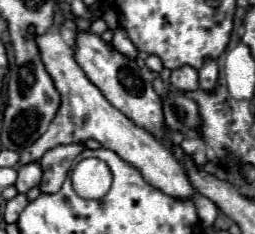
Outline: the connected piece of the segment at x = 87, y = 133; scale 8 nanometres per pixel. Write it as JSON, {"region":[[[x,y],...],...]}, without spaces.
{"region":[[[29,27],[29,33],[35,35],[35,43],[39,47],[43,65],[47,67],[57,91],[61,93],[61,109],[57,111],[57,117],[51,121],[49,129],[33,145],[23,149],[19,165],[39,161],[43,157],[43,153],[47,153],[49,149],[53,149],[57,145],[71,145],[71,143],[83,143],[87,139],[95,139],[105,149],[115,151],[123,161],[137,167],[141,171],[141,175],[145,177],[145,181],[149,181],[153,187],[157,187],[165,195],[179,199],[179,201],[193,199],[197,195],[197,189],[189,181],[185,167],[175,159],[171,149],[163,141],[159,141],[153,133],[149,133],[147,129],[139,127],[129,117],[125,117],[119,109],[115,109],[103,97],[103,93],[87,79],[83,69],[77,65],[77,61],[73,57],[73,49],[63,41],[63,37],[59,35],[57,29],[49,29],[47,33],[37,35],[35,27]]]}

